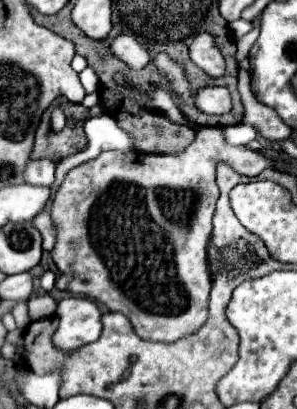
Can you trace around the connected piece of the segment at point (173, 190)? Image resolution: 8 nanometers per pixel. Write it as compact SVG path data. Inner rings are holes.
M204 127L204 133L196 133L194 143L178 153L178 155L148 155L148 153L138 153L138 151L104 151L100 153L96 159L86 161L74 169L70 169L62 181L62 185L56 191L56 197L52 201L52 219L58 227L58 241L56 247L52 251L52 259L58 265L60 273L76 273L74 279L68 285L68 291L74 295L88 295L94 301L100 301L102 305L106 305L110 311L118 311L124 313L130 321L134 331L142 337L142 339L150 339L150 341L166 341L172 343L174 339L180 339L182 335L194 333L208 315L208 295L210 295L210 287L212 287L212 279L210 279L210 271L208 271L208 261L206 261L206 245L212 233L212 215L214 215L214 207L218 201L218 185L216 185L216 163L218 161L226 161L230 163L240 175L248 175L248 177L256 177L258 173L262 173L266 167L270 167L270 159L248 149L248 147L232 147L226 145L224 133L220 129L214 127Z

